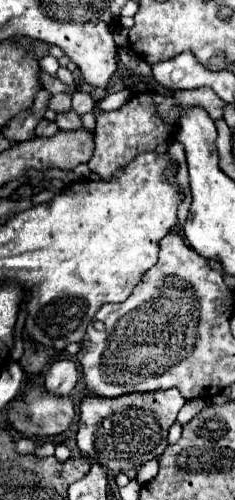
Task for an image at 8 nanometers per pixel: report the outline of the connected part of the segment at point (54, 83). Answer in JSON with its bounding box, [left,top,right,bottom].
[42,72,68,94]

